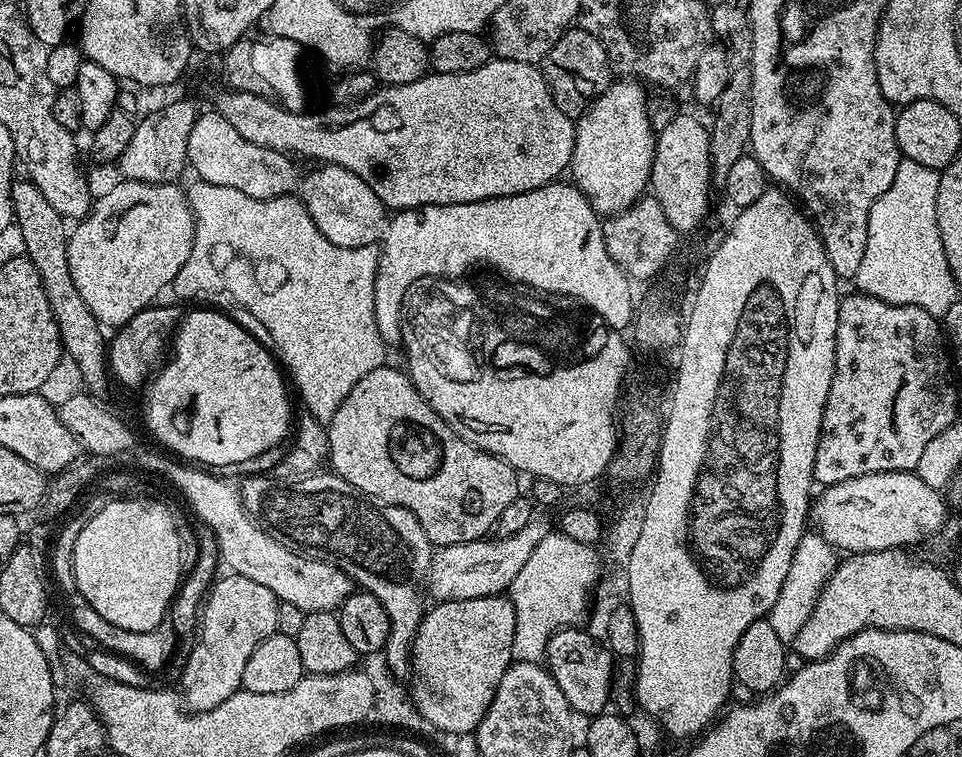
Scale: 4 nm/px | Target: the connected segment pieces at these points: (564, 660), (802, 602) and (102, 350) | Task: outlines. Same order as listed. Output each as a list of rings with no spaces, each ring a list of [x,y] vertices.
[[[573,626],[558,630],[550,638],[546,653],[546,667],[552,673],[554,682],[558,682],[558,690],[566,694],[566,702],[572,707],[573,713],[584,715],[584,718],[599,716],[609,707],[613,699],[614,683],[614,657],[603,643],[600,644],[588,632],[583,632],[583,627]]]
[[[806,534],[798,542],[798,550],[790,562],[790,570],[786,570],[786,582],[782,582],[782,590],[766,617],[770,626],[774,626],[778,638],[782,638],[782,642],[786,646],[791,645],[798,630],[802,630],[802,626],[806,626],[806,618],[810,618],[820,597],[820,591],[824,589],[824,583],[836,569],[837,563],[837,550],[829,545],[821,535]]]
[[[18,178],[11,186],[11,202],[13,209],[13,219],[17,229],[20,228],[20,236],[24,244],[24,254],[33,266],[38,270],[42,278],[43,288],[46,290],[47,300],[50,302],[51,310],[55,315],[55,322],[60,332],[61,349],[63,353],[70,357],[80,366],[85,389],[95,396],[102,396],[110,383],[110,373],[108,365],[108,342],[102,334],[103,329],[85,304],[85,300],[74,286],[73,279],[70,278],[68,260],[68,226],[65,218],[54,210],[54,207],[46,201],[41,190],[27,178]]]

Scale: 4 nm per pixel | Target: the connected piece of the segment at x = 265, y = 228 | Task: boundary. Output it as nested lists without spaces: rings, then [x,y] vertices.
[[[196,182],[193,188],[189,187],[187,194],[192,213],[196,219],[196,237],[194,238],[194,246],[190,250],[190,258],[186,258],[186,266],[182,266],[182,270],[178,270],[175,279],[177,294],[180,295],[181,301],[200,300],[196,302],[208,302],[211,296],[224,295],[229,296],[238,307],[245,308],[264,327],[265,334],[272,339],[273,345],[271,344],[271,347],[274,349],[279,363],[286,369],[294,388],[294,383],[296,383],[296,388],[300,391],[301,398],[304,399],[303,407],[311,411],[321,422],[331,420],[332,415],[338,410],[338,406],[342,406],[346,394],[350,394],[350,390],[354,390],[354,386],[359,380],[366,378],[366,374],[370,374],[370,370],[381,367],[385,363],[386,345],[378,332],[378,322],[374,312],[374,278],[380,261],[380,248],[375,244],[358,246],[356,249],[336,246],[334,242],[328,241],[319,232],[307,207],[293,195],[275,197],[273,200],[255,200],[252,197],[247,197],[241,190],[203,182]]]

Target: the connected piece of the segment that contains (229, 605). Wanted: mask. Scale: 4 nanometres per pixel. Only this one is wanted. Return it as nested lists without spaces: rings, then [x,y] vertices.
[[[225,574],[211,585],[208,605],[204,608],[204,622],[199,625],[196,643],[191,647],[188,661],[184,664],[184,677],[180,684],[184,687],[182,700],[192,712],[209,712],[226,698],[230,698],[242,688],[242,670],[246,670],[246,662],[250,654],[254,654],[254,646],[266,638],[270,638],[276,631],[278,622],[278,601],[274,593],[262,586],[235,574]]]

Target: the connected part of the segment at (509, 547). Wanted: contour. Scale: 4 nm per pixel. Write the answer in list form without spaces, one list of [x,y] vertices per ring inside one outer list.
[[[549,513],[533,515],[517,534],[503,537],[475,540],[474,542],[448,544],[439,547],[432,557],[431,570],[428,573],[426,588],[429,597],[436,602],[442,600],[465,600],[497,596],[505,593],[518,576],[522,567],[526,566],[539,542],[553,531],[554,522]]]

